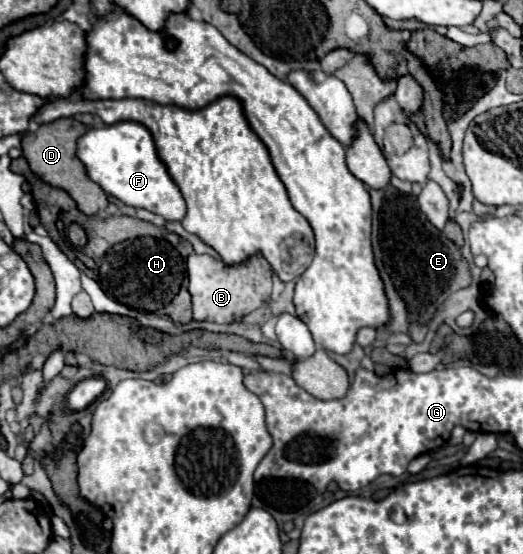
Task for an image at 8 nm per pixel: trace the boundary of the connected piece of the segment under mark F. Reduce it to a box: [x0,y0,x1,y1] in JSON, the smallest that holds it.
[77,121,187,221]

